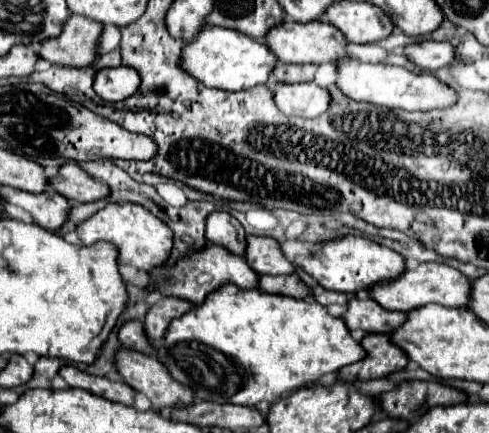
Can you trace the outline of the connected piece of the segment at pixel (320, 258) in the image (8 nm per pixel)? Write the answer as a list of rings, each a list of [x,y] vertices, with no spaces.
[[[354,235],[322,243],[322,249],[314,257],[298,257],[296,265],[306,273],[310,273],[324,289],[342,293],[370,291],[374,285],[394,281],[406,271],[406,259],[400,253],[382,247],[368,237],[354,237]]]

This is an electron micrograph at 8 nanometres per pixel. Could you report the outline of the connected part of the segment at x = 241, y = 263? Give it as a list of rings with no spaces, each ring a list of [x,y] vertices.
[[[212,245],[206,247],[198,253],[190,253],[190,257],[182,259],[176,263],[176,267],[158,267],[150,271],[152,277],[152,289],[160,291],[162,295],[168,297],[180,297],[180,299],[188,299],[194,305],[202,305],[202,301],[206,299],[208,293],[212,293],[214,289],[220,289],[226,283],[234,283],[240,289],[252,289],[258,287],[258,273],[254,273],[254,269],[246,263],[244,257],[234,255],[230,251],[226,251],[224,247]]]

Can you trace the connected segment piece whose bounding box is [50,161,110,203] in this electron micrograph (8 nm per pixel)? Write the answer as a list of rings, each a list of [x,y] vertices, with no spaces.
[[[68,161],[60,167],[58,177],[50,179],[50,185],[64,195],[70,201],[78,203],[88,203],[88,201],[98,201],[110,195],[110,189],[102,185],[100,181],[92,179],[84,169],[78,167],[78,163]]]

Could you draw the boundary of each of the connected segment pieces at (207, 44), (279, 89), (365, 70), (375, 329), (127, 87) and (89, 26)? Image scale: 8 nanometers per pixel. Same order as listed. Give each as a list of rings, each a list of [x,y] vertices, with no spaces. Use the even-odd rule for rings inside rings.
[[[210,27],[202,29],[194,41],[184,43],[180,69],[190,73],[194,79],[202,81],[206,87],[224,89],[224,91],[242,91],[254,85],[264,85],[276,65],[276,57],[266,49],[266,45],[256,43],[248,35],[242,35],[234,29]]]
[[[314,81],[310,83],[294,83],[294,85],[282,85],[272,83],[268,85],[272,91],[274,103],[284,115],[294,117],[318,117],[324,113],[330,105],[330,93],[322,87],[318,87]]]
[[[342,57],[340,61],[336,61],[336,85],[352,101],[364,101],[364,103],[382,105],[388,109],[430,111],[430,109],[448,107],[456,101],[454,89],[440,83],[432,75],[412,73],[404,67],[394,67],[388,63],[364,63],[352,57]]]
[[[354,297],[348,303],[348,313],[344,315],[344,323],[350,331],[362,329],[366,333],[394,333],[406,321],[406,313],[386,311],[374,299]]]
[[[106,67],[94,75],[94,91],[106,101],[122,101],[138,91],[140,77],[130,67]]]
[[[70,15],[66,27],[58,37],[50,37],[42,43],[40,59],[66,67],[90,67],[96,59],[96,43],[102,33],[102,25],[86,17]]]

